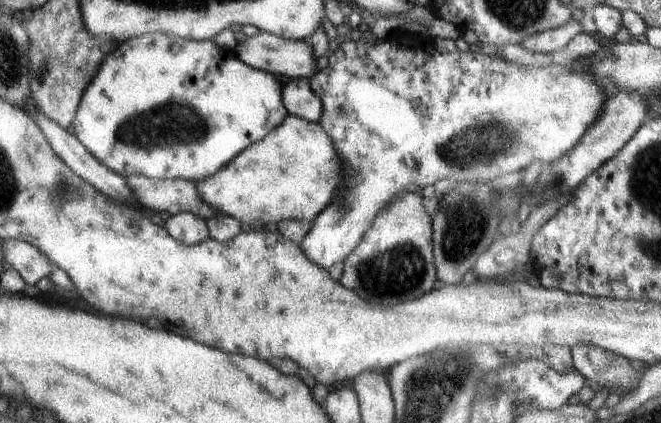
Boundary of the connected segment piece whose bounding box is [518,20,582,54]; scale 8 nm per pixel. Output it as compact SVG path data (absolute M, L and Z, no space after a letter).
M572 20L564 26L533 34L522 39L521 44L518 44L518 46L532 52L540 52L540 54L549 54L562 50L574 36L582 32L578 23Z

